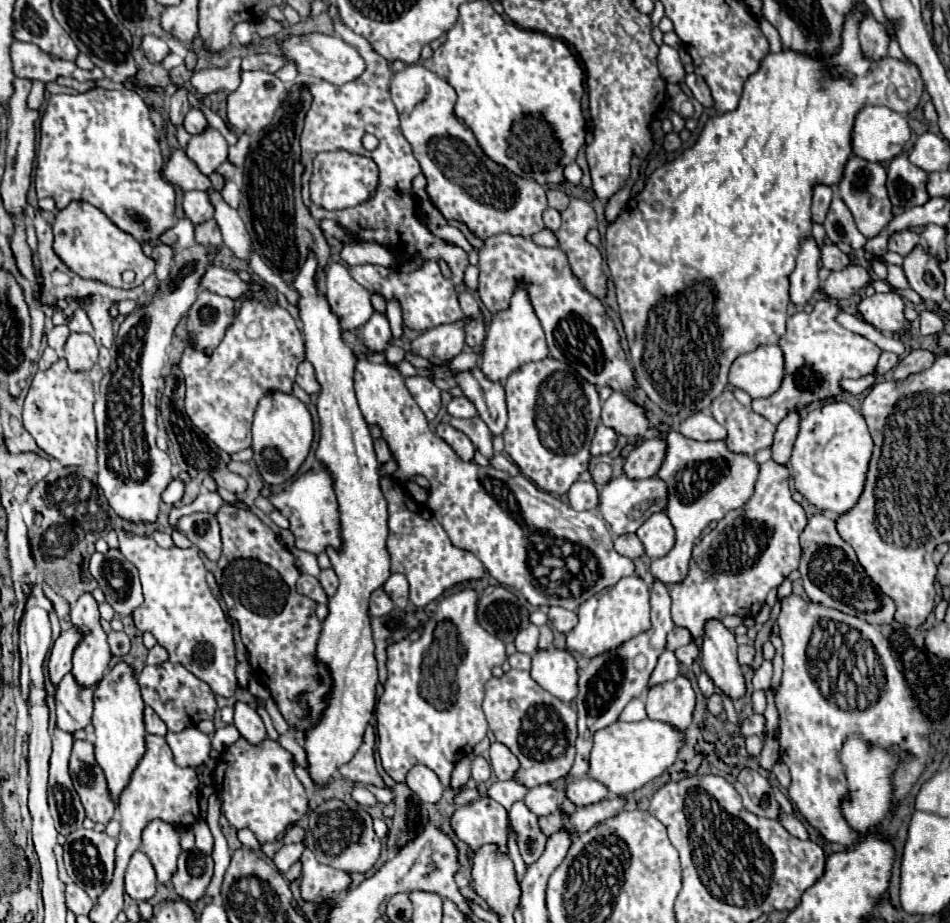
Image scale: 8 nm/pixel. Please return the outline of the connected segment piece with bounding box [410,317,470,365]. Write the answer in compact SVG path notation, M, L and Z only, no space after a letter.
M464 317L454 323L444 323L434 329L428 329L424 335L412 341L412 351L416 355L424 355L426 359L432 359L432 363L442 365L450 359L454 359L462 347L464 347L464 327L470 317Z

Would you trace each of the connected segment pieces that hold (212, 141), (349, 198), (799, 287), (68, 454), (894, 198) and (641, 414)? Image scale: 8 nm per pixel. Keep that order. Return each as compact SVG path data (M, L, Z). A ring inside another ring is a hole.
M206 127L194 135L186 147L188 157L200 167L204 175L210 175L228 159L228 143L214 127Z
M330 151L330 153L320 153L314 159L310 195L312 195L312 201L324 209L330 209L330 211L346 209L368 199L368 195L376 191L376 183L378 183L378 171L372 159L366 159L360 155L348 155L346 151Z
M812 237L802 243L800 257L796 259L796 269L790 273L790 301L794 305L806 305L814 291L820 287L818 279L820 249Z
M58 359L48 371L38 371L32 379L32 385L26 393L24 401L24 411L22 411L22 421L26 431L36 439L38 447L46 451L50 457L60 461L62 465L74 465L82 467L86 463L96 465L96 423L94 423L94 389L92 381L86 377L86 373L70 371L66 365L66 359Z
M902 153L896 159L892 159L886 173L888 173L886 189L894 207L912 209L928 203L930 199L926 191L928 175L918 167L912 167L912 163L908 163L908 155Z
M612 391L612 395L602 403L602 423L628 439L646 433L646 429L650 427L646 413L648 407L630 399L622 391Z

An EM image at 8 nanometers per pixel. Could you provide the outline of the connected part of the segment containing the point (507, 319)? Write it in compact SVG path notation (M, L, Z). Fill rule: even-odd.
M516 279L516 289L510 297L510 303L504 311L498 311L492 315L492 321L486 331L486 343L484 343L484 357L482 357L482 371L488 375L488 379L504 381L512 371L520 369L528 361L540 361L548 357L546 337L544 329L534 313L534 307L530 303L528 287L522 279Z

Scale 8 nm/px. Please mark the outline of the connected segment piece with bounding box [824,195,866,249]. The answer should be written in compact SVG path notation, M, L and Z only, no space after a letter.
M834 195L832 203L830 203L830 211L826 215L824 229L826 229L826 235L832 243L844 241L852 249L862 249L866 243L866 237L856 229L850 209L846 207L846 203L838 195Z

